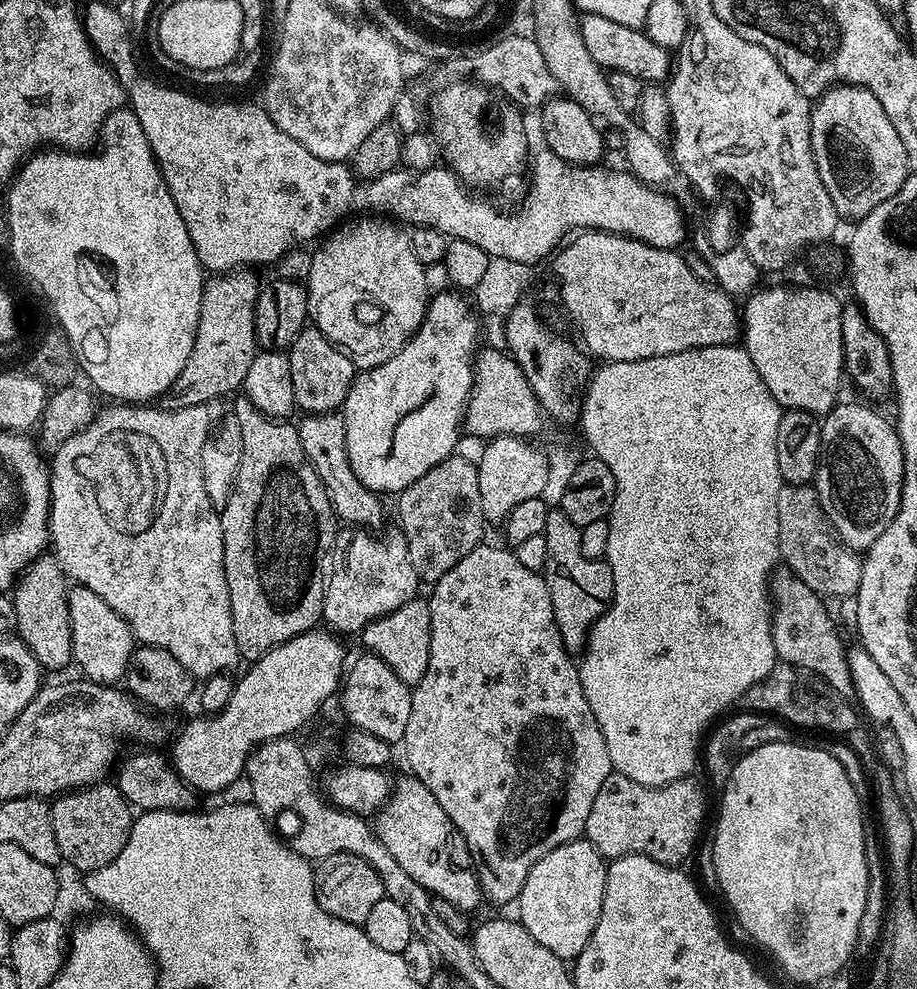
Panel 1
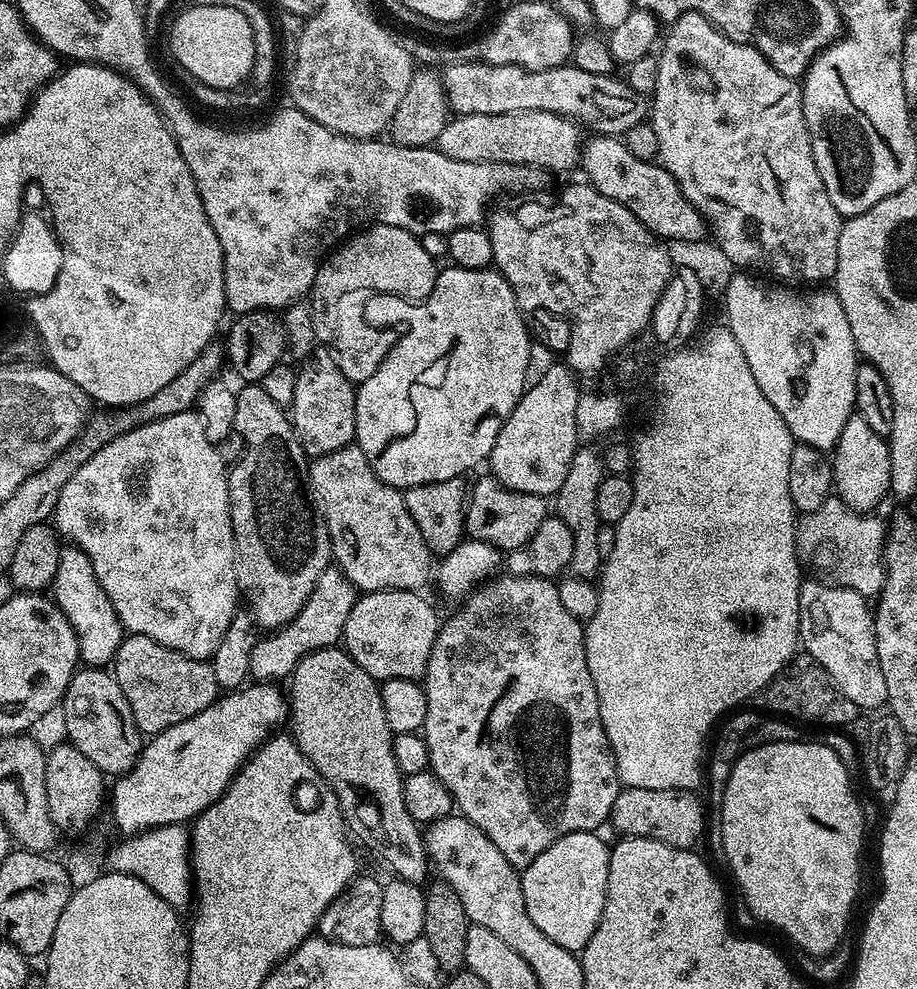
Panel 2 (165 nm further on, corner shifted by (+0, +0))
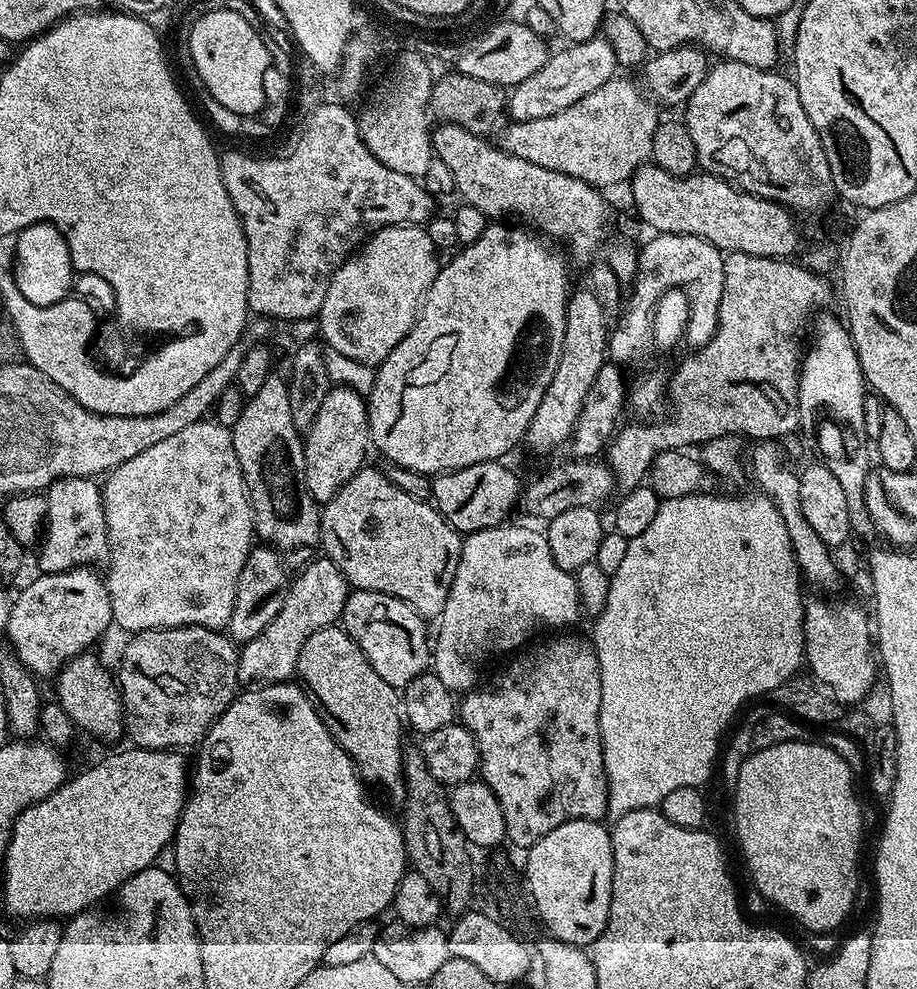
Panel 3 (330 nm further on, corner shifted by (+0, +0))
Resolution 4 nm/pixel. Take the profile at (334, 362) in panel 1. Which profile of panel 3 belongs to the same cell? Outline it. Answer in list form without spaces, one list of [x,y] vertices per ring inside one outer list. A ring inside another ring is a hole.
[[[343,386],[329,387],[326,398],[322,398],[322,406],[318,406],[318,414],[314,422],[307,428],[304,442],[304,473],[306,474],[306,486],[310,494],[317,502],[327,502],[333,500],[342,486],[350,482],[358,470],[365,467],[364,460],[370,453],[370,441],[372,435],[368,429],[368,405],[365,397],[353,388]]]

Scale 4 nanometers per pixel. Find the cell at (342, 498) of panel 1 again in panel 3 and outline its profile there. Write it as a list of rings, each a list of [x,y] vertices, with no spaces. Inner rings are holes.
[[[365,466],[338,490],[333,500],[323,505],[318,540],[321,545],[324,543],[323,555],[342,570],[353,589],[390,594],[409,604],[418,615],[436,618],[442,606],[446,606],[446,598],[454,582],[454,570],[458,570],[462,536],[431,503],[410,498],[410,494],[406,494],[406,490],[398,490],[383,471]]]

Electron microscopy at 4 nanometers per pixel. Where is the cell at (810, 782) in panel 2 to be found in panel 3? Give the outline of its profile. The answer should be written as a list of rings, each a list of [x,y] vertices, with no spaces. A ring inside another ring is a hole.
[[[789,738],[778,746],[758,748],[742,762],[738,778],[734,785],[732,812],[736,815],[736,840],[740,843],[740,852],[748,863],[748,872],[756,883],[756,888],[772,904],[777,904],[788,916],[793,916],[809,933],[831,933],[852,912],[852,903],[856,900],[856,867],[860,864],[860,827],[864,820],[860,817],[860,800],[856,797],[856,788],[852,785],[854,773],[852,767],[822,742],[811,744],[808,740]]]

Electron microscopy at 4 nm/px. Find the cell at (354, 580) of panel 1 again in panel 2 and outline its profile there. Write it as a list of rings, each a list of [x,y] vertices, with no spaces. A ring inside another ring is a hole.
[[[329,566],[318,578],[316,589],[310,598],[298,610],[298,614],[288,624],[269,631],[257,639],[254,650],[250,654],[250,676],[256,682],[280,682],[280,679],[291,677],[296,663],[306,654],[314,650],[331,648],[341,643],[346,618],[350,618],[350,610],[358,599],[358,589],[344,576],[343,571]]]

